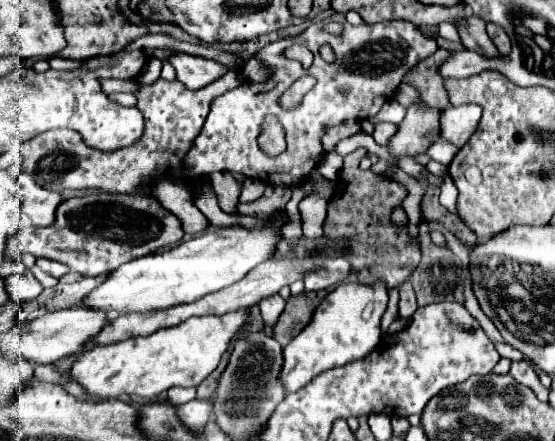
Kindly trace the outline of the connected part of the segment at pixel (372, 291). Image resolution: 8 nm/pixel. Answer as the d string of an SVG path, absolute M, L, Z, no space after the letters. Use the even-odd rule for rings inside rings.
M341 284L333 290L325 302L321 302L317 314L313 314L313 322L283 348L283 368L279 376L285 392L297 392L317 374L365 358L373 352L381 340L381 316L387 308L387 300L389 294L383 286Z

